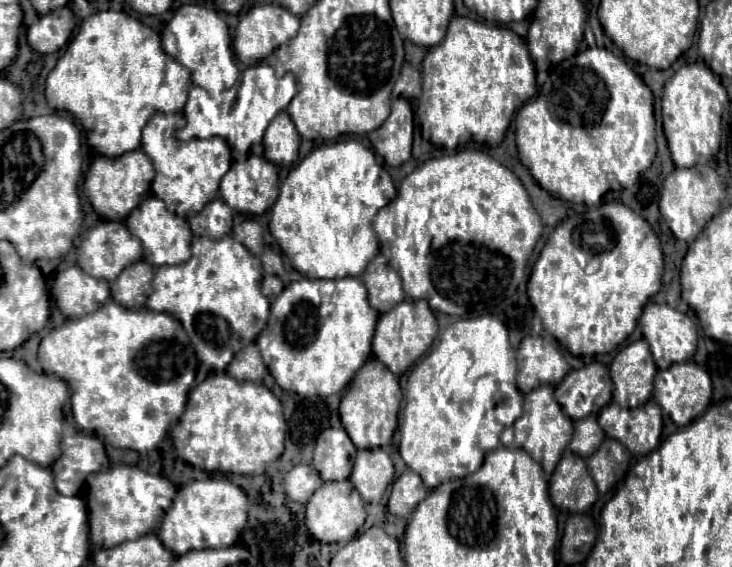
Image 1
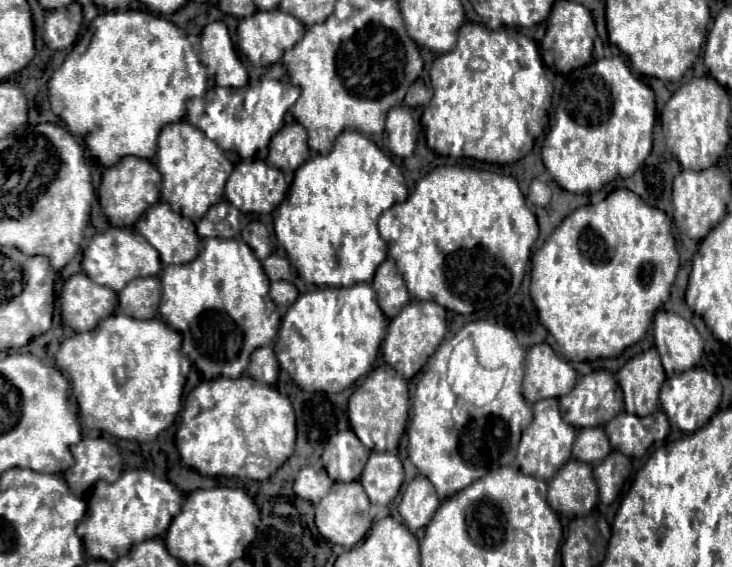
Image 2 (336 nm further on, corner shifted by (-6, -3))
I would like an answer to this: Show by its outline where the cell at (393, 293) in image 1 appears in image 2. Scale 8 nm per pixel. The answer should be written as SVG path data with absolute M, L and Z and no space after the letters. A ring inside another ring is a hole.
M385 259L373 279L373 289L377 293L377 301L379 307L383 309L383 313L393 319L401 307L405 307L409 303L409 291L407 285L401 277L401 273L397 271L397 265L393 259Z

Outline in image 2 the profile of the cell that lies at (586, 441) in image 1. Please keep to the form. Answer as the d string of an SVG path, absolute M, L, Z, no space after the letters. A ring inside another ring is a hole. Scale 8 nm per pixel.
M589 427L589 429L578 431L575 445L573 445L573 457L577 461L583 461L595 467L609 453L611 453L611 445L603 427Z

